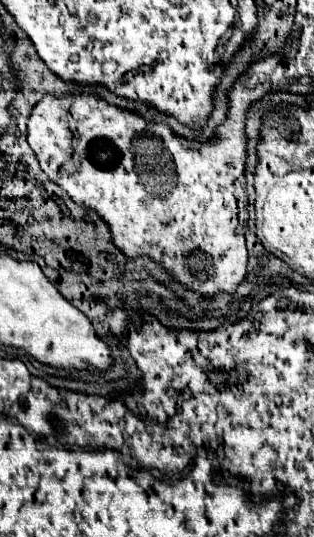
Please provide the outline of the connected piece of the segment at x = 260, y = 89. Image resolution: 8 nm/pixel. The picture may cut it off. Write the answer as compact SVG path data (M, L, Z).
M274 56L272 58L260 58L256 60L248 72L232 86L230 90L230 108L228 108L228 120L220 126L218 130L218 136L214 140L210 140L208 144L198 144L198 142L190 142L190 140L184 140L176 134L170 132L170 128L166 124L152 124L152 122L146 122L142 120L140 116L136 114L130 114L130 112L124 112L96 96L64 96L64 98L56 98L52 94L46 94L34 108L32 108L32 114L28 118L28 144L30 148L34 150L38 162L40 162L40 168L44 170L44 174L54 182L58 184L62 190L68 192L68 196L78 204L78 206L84 206L92 212L96 212L106 224L108 224L108 230L110 230L110 236L112 236L112 242L114 246L126 254L128 258L140 258L140 256L148 256L150 260L154 260L156 264L160 264L162 268L166 268L166 272L178 280L184 288L188 290L194 290L198 294L202 294L202 298L210 300L214 298L216 294L234 294L236 288L244 282L246 278L246 264L248 264L248 250L246 250L246 242L244 242L244 228L246 228L246 222L248 222L248 194L246 194L246 158L248 158L248 152L246 152L246 114L250 110L250 106L254 102L260 102L262 96L264 96L264 82L270 80L270 76L274 74Z

